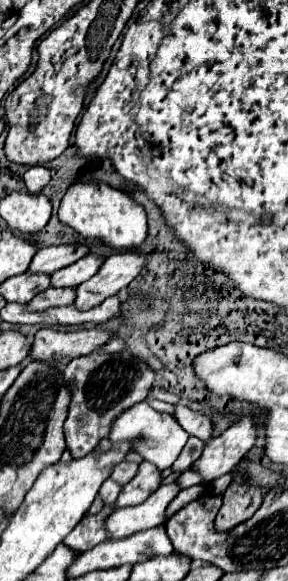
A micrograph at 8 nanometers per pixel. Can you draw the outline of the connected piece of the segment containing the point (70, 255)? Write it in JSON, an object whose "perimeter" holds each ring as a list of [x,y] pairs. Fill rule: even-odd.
{"perimeter":[[[58,245],[58,247],[44,247],[38,249],[34,255],[28,273],[48,273],[52,275],[54,271],[72,265],[80,257],[88,253],[86,245]]]}

